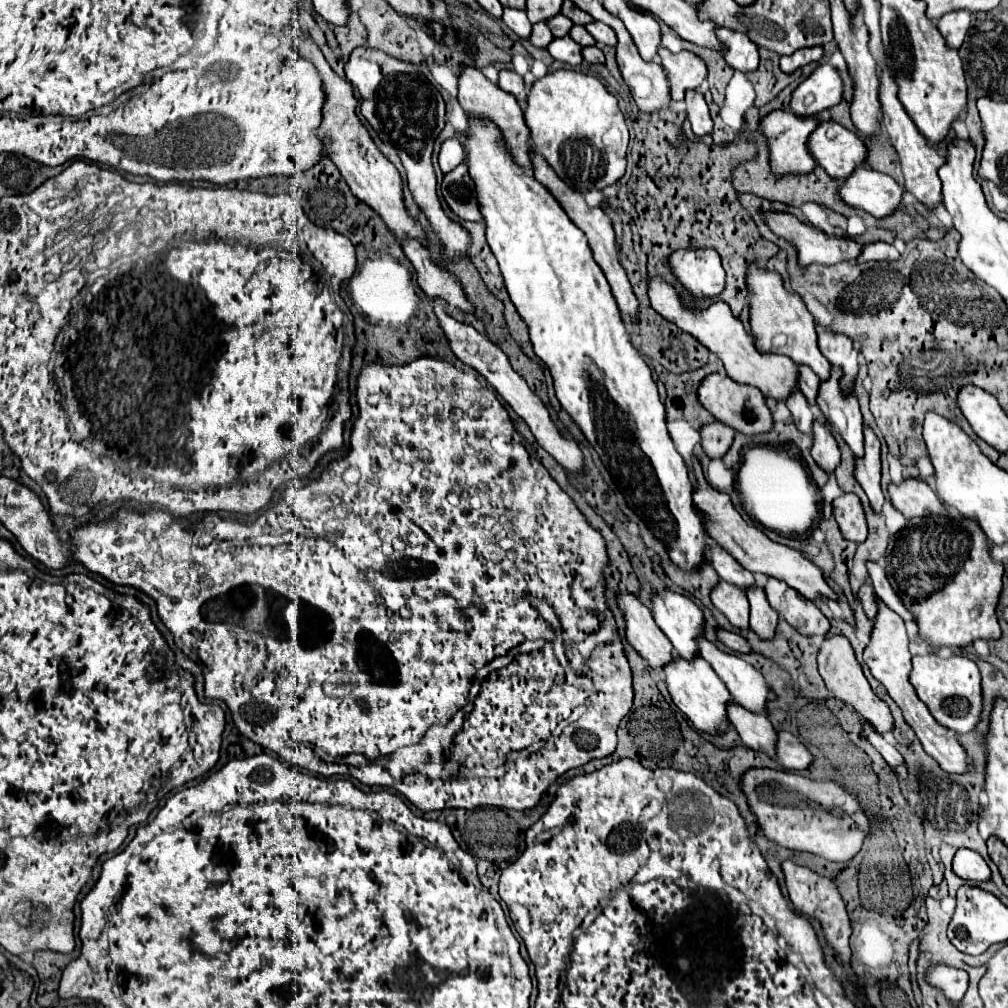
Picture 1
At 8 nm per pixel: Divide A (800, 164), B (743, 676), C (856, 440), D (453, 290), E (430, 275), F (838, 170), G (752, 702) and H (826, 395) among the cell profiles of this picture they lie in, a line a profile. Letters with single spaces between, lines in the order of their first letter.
A
B G
C H
D E
F

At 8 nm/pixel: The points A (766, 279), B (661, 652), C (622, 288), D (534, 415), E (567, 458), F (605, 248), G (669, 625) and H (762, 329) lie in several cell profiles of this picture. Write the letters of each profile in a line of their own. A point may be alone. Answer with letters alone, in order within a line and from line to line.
A H
B
C F
D E
G

